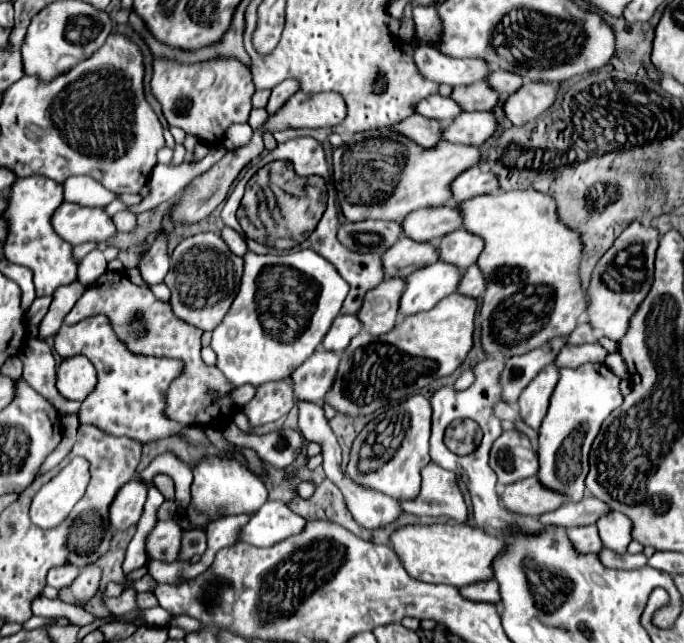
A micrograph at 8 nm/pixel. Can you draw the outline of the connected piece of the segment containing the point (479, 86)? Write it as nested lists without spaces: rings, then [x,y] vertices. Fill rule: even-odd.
[[[486,81],[454,87],[450,97],[460,103],[464,111],[490,111],[498,103],[496,91]]]

